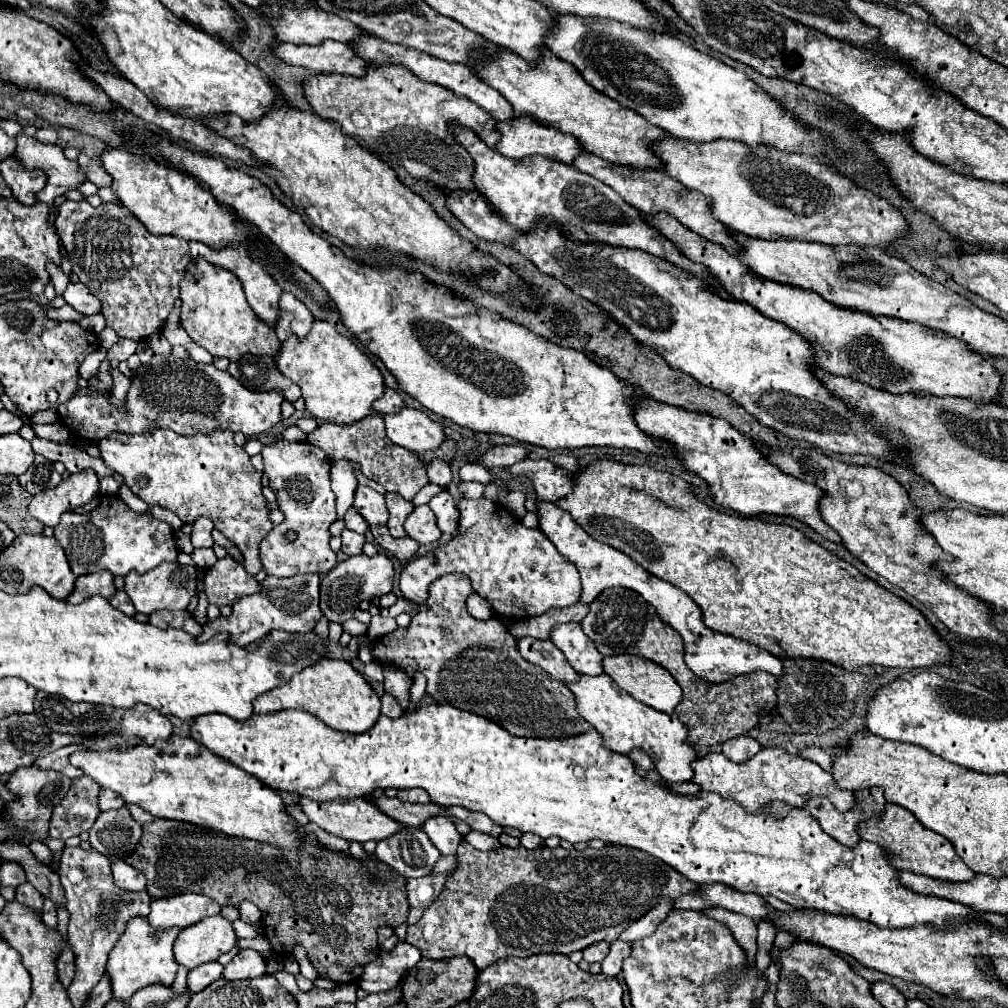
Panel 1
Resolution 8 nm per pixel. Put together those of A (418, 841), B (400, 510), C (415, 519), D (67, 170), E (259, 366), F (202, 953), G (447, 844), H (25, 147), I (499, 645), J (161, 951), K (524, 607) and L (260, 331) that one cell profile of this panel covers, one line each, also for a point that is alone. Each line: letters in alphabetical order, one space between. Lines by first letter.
A
B
C
D H
E
F
G
I
J
K
L

